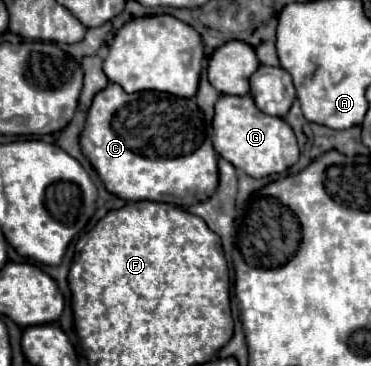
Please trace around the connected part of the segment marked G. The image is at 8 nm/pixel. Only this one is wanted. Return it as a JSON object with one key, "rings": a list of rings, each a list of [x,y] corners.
{"rings":[[[221,95],[215,105],[213,119],[213,147],[215,151],[231,161],[237,169],[245,171],[249,177],[261,179],[273,173],[285,173],[299,159],[299,147],[293,129],[281,117],[265,115],[257,109],[249,95]]]}

